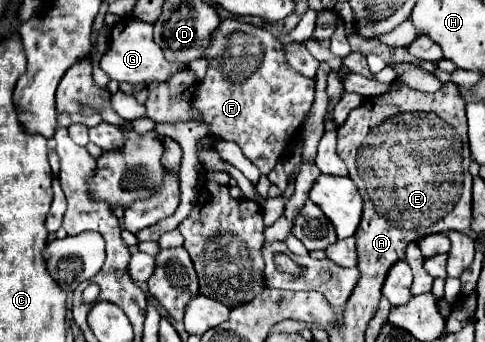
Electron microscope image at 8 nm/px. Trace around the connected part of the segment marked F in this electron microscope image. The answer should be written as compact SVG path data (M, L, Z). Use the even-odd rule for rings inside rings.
M224 19L214 29L212 43L204 49L202 59L208 61L208 71L192 95L192 105L200 113L200 121L210 127L208 135L236 143L242 153L262 171L262 175L268 175L280 157L290 149L314 101L314 81L294 71L284 53L284 45L270 31L238 19Z

